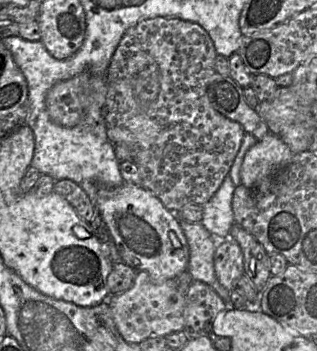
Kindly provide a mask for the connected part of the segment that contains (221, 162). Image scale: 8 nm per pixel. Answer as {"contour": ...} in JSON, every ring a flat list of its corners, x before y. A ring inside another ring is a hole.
{"contour":[[148,18,126,30,105,74,108,90,103,116,107,138,113,144,127,145,139,169,140,186,152,192,175,214,186,204,204,205,212,198,229,175,245,135,242,126,219,113,208,98,208,87,216,74,217,55,210,36,197,23,179,18],[151,64,158,66,160,90,156,100,142,103,135,95,134,81]]}

